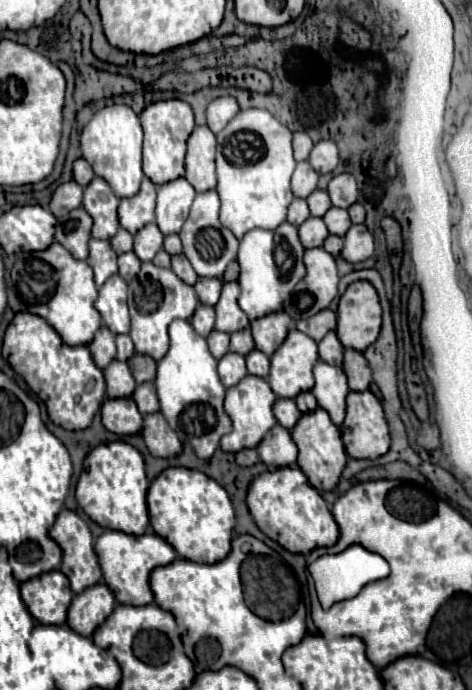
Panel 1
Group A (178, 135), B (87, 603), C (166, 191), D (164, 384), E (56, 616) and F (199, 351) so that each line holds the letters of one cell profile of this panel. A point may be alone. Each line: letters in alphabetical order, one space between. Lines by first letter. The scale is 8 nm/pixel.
A
B
C
D F
E

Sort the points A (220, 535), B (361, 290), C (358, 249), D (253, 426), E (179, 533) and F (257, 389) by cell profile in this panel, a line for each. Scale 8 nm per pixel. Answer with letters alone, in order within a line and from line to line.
A E
B
C
D F

